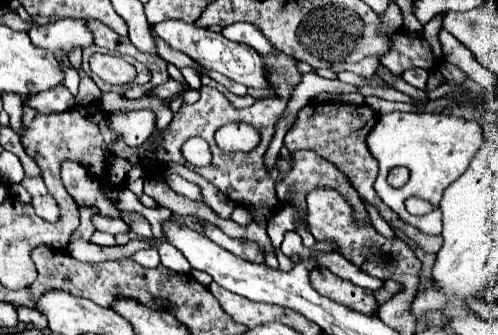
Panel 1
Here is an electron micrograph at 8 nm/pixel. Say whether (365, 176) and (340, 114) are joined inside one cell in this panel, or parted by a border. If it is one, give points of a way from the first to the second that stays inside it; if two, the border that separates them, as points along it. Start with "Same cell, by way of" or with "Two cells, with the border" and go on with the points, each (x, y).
Same cell, by way of (345, 154)

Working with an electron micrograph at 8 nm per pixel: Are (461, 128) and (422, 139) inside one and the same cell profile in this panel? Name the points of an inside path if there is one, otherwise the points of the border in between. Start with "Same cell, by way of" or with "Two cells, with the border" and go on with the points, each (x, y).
Same cell, by way of (441, 128)

